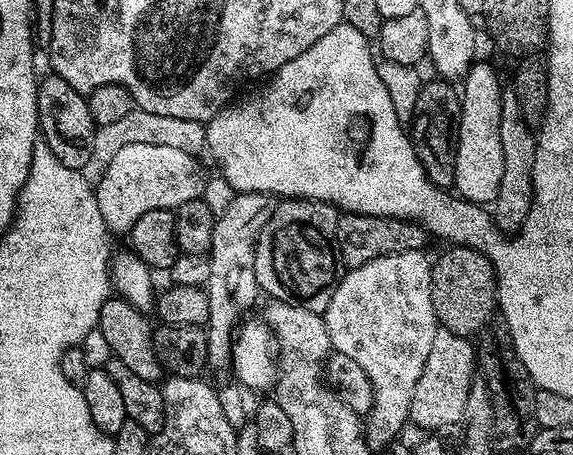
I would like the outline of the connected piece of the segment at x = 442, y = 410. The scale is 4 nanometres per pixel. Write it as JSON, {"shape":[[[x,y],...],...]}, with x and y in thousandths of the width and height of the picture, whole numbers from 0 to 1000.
{"shape":[[[766,723],[757,736],[757,758],[752,760],[736,824],[723,848],[717,927],[742,938],[747,952],[761,952],[766,938],[794,941],[808,923],[813,864],[820,864],[820,846],[832,815],[834,791],[825,747]]]}

